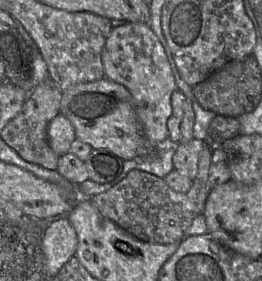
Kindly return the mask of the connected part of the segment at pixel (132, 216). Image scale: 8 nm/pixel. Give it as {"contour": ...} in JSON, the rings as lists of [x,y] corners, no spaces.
{"contour":[[[206,145],[202,149],[197,175],[191,188],[185,193],[173,190],[163,178],[133,169],[107,191],[91,197],[91,202],[103,217],[113,221],[143,242],[162,245],[180,242],[185,237],[193,220],[204,212],[205,202],[210,191],[209,169],[212,151],[211,145]]]}

